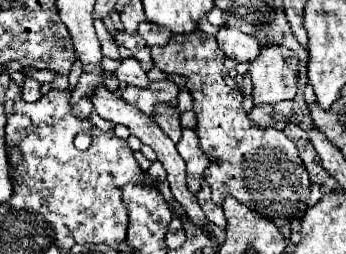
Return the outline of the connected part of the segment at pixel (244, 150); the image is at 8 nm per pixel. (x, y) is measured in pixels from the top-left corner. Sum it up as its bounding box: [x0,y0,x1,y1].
[151,28,309,228]

